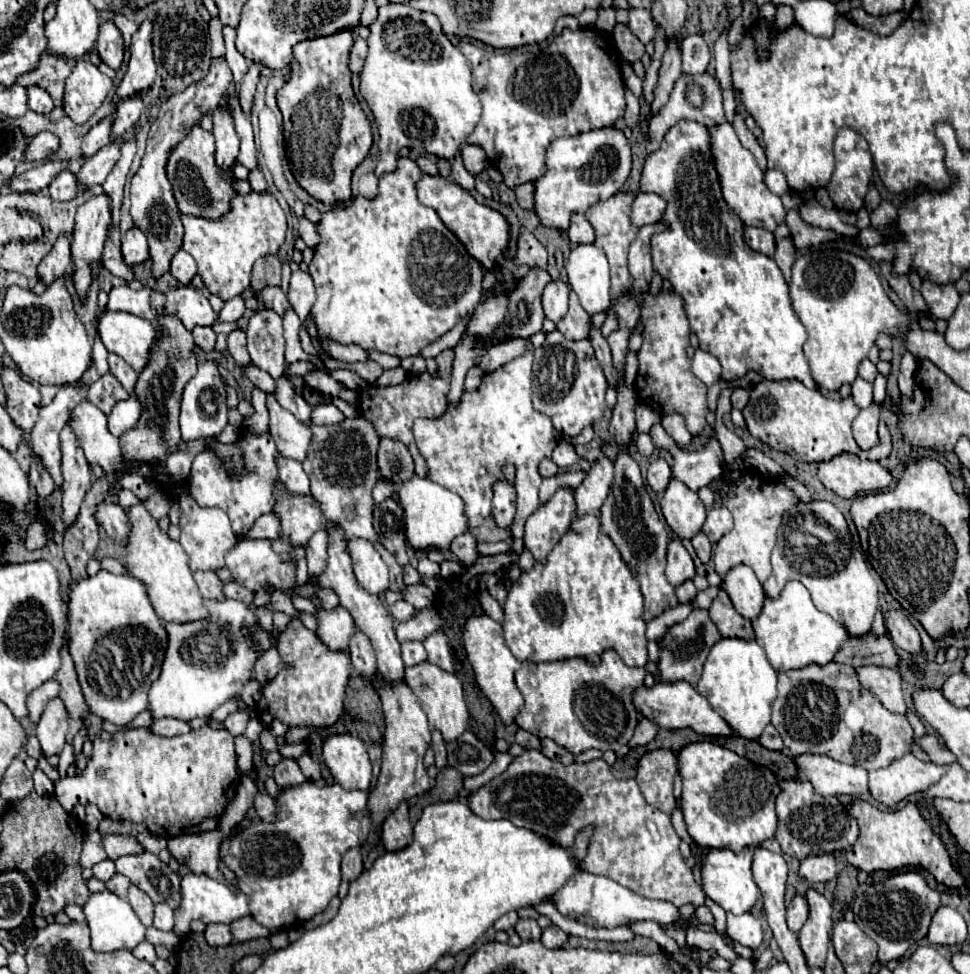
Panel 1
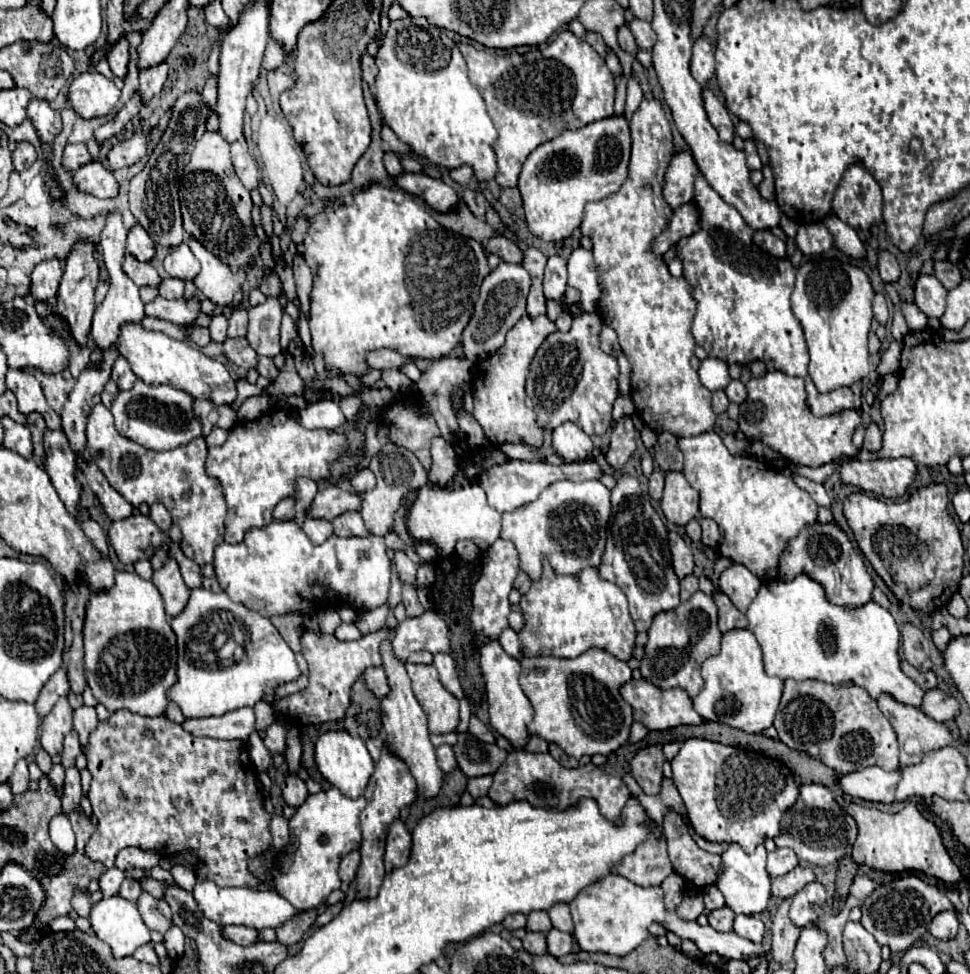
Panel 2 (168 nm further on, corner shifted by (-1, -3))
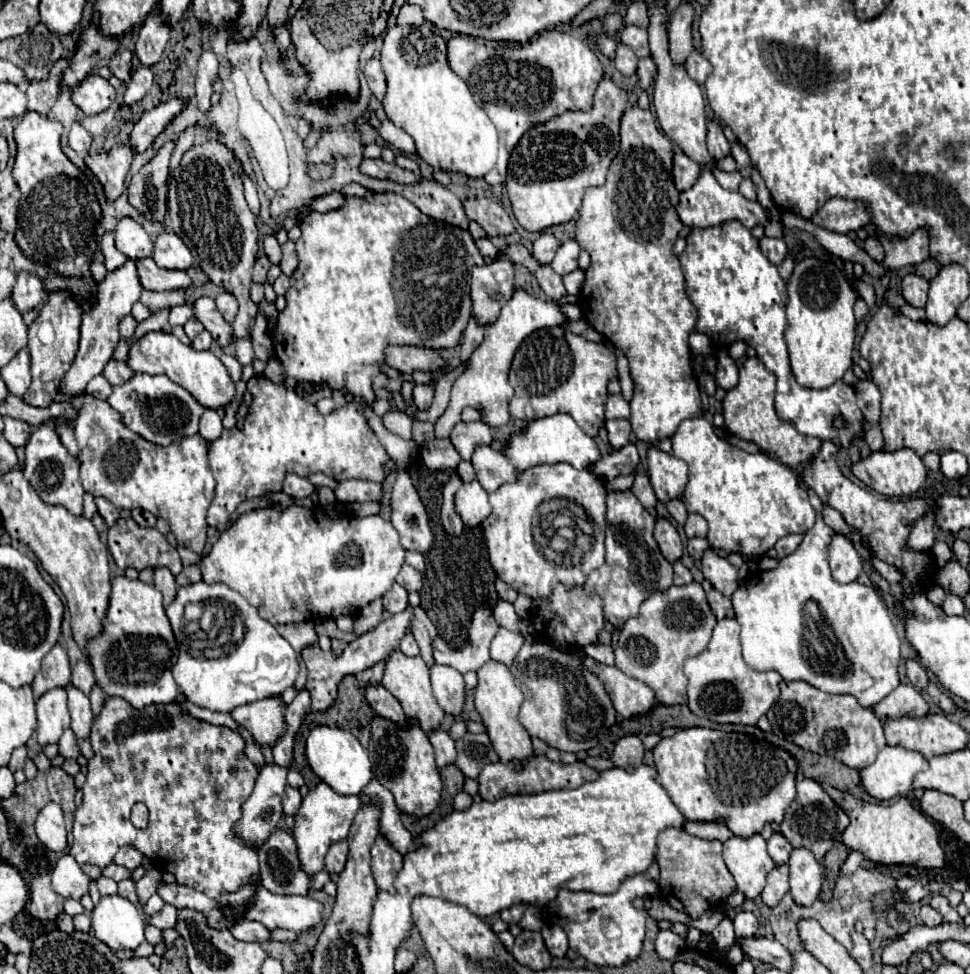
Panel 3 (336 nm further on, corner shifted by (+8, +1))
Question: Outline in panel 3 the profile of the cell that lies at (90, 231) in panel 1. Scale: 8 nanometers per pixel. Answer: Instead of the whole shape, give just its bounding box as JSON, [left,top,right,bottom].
[24,290,82,406]

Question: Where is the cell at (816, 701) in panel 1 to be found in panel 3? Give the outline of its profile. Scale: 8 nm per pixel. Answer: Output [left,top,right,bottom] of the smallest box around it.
[768,682,886,768]

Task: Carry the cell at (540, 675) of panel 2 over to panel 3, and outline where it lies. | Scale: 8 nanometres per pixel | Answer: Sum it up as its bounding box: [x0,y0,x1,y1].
[510,640,616,752]

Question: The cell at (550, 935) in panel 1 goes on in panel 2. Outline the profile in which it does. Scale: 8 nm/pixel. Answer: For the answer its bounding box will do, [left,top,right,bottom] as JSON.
[547,928,573,958]

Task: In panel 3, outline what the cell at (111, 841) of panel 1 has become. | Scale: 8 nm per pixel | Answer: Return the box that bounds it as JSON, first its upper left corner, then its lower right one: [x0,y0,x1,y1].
[114,846,144,870]

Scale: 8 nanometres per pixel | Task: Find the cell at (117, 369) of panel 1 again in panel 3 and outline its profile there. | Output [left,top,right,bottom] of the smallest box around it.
[104,360,134,386]

